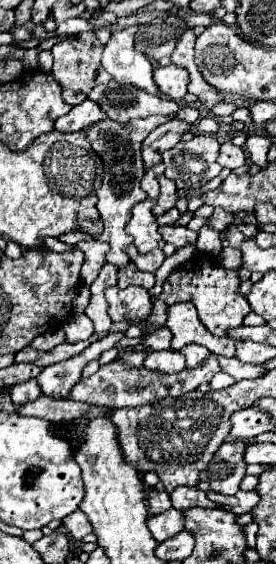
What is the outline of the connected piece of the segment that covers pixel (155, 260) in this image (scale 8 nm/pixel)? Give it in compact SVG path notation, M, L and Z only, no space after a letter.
M132 243L126 248L126 252L128 252L128 255L130 256L130 259L134 261L134 264L138 266L138 270L150 272L150 274L154 274L154 272L162 266L162 262L166 260L162 248L154 248L154 252L142 256L142 254L139 254L136 246Z

